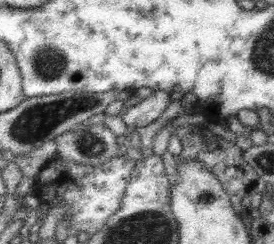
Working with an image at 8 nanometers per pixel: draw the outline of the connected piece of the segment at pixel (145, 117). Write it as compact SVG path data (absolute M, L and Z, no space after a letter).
M154 90L154 94L140 103L134 104L123 116L128 126L148 126L156 122L170 106L172 106L172 93L166 90Z

